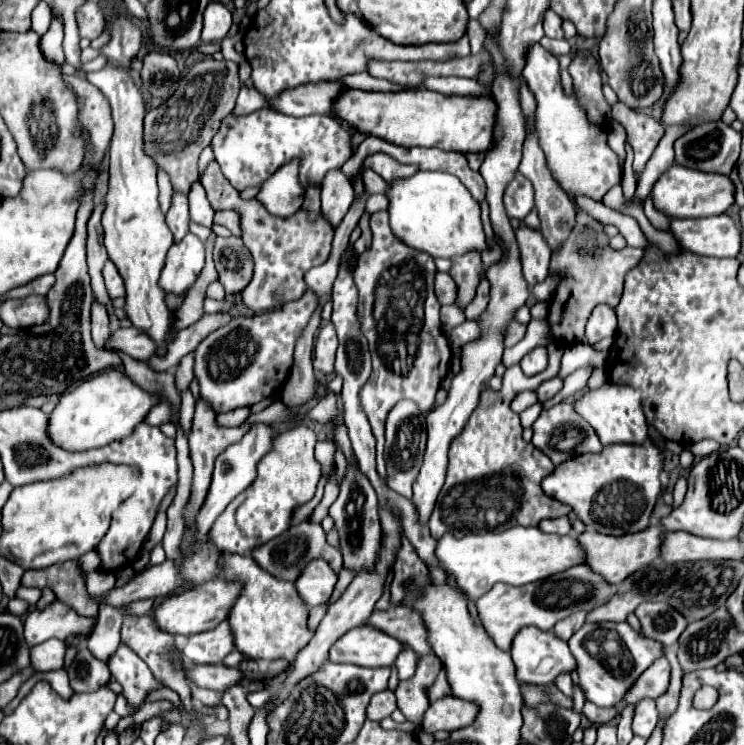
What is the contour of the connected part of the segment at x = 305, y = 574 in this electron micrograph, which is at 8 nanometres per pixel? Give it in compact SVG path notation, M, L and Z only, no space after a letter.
M316 559L302 571L296 581L296 589L308 607L316 607L332 597L336 581L338 573L334 573L326 561Z

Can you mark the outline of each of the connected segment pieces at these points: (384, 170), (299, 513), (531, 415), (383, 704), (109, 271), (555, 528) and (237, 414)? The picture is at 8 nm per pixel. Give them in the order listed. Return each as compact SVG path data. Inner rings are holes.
M374 153L368 155L362 163L362 167L374 169L380 177L384 177L388 183L392 183L394 179L402 179L402 177L410 177L414 175L418 169L414 165L402 165L398 163L394 157L386 155L386 153Z
M324 475L320 481L318 481L318 489L316 489L316 495L312 497L312 501L308 501L308 503L304 503L302 507L298 507L296 511L294 511L294 517L292 517L292 525L296 525L296 523L300 523L302 519L306 519L312 511L314 511L314 507L320 503L320 499L322 499L322 493L324 493L324 485L326 485L326 481L328 481L328 477Z
M536 403L536 405L528 407L526 411L522 411L522 415L520 415L522 425L524 425L524 427L532 427L532 423L534 423L536 417L540 415L540 411L542 411L542 403Z
M382 691L376 693L370 699L370 705L366 709L366 717L370 721L382 721L384 717L390 717L390 713L396 709L396 697L392 691Z
M110 259L106 261L102 275L104 275L106 287L108 287L108 293L110 293L110 297L112 297L112 299L114 299L114 297L124 297L124 295L126 295L126 289L124 289L122 277L120 277L118 269L114 267L114 263L112 263Z
M568 517L542 519L542 523L538 523L538 529L540 529L542 533L558 533L558 535L566 535L566 533L570 533L570 521L568 521Z
M240 407L240 409L234 409L234 411L228 411L228 413L218 415L218 425L222 425L222 427L242 425L248 415L250 415L250 409L248 407Z

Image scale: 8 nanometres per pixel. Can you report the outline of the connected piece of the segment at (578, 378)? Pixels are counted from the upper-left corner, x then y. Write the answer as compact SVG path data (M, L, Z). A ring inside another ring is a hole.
M586 365L586 367L580 367L578 371L570 373L564 379L564 387L552 399L543 402L543 409L550 409L564 399L570 399L572 395L582 393L586 389L586 383L588 383L592 371L594 371L594 365Z

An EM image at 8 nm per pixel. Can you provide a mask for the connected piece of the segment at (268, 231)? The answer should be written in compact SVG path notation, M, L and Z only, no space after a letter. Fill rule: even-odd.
M210 161L206 165L200 183L206 189L214 211L232 209L240 215L244 243L254 257L254 277L250 285L242 291L244 305L248 305L254 311L266 311L280 307L290 299L302 297L308 289L304 283L304 271L308 271L314 265L326 263L326 259L330 257L334 227L326 223L324 213L318 213L316 219L310 219L310 213L304 207L300 207L294 215L286 219L276 217L268 213L258 199L242 199L240 193L222 175L218 161Z

